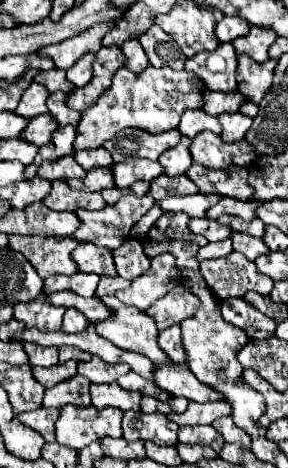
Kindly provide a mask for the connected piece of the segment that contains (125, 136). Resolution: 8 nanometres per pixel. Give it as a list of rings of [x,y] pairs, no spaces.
[[[122,129],[116,133],[116,137],[108,139],[104,143],[104,149],[110,151],[114,163],[130,161],[132,157],[144,157],[150,161],[156,161],[160,153],[176,145],[180,141],[182,133],[178,129],[172,129],[168,133],[144,133],[142,129]]]

